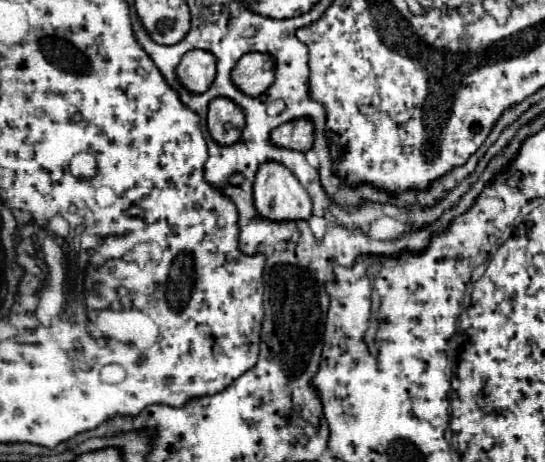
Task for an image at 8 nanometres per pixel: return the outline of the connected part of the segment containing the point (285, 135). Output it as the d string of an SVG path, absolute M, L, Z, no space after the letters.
M298 119L298 121L276 127L270 135L270 143L274 147L306 153L312 147L312 133L314 133L312 123L308 119Z

